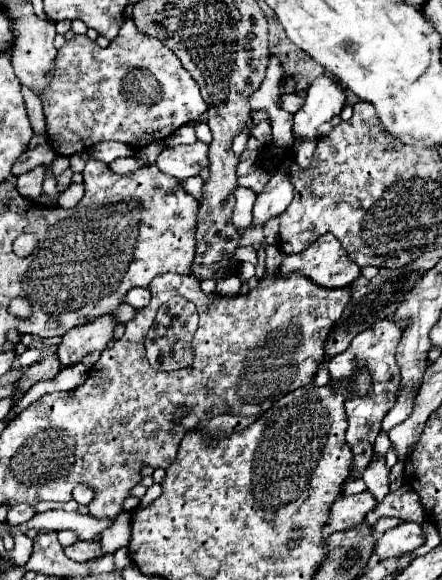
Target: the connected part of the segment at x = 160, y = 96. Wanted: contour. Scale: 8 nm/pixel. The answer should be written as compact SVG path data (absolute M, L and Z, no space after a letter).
M126 19L118 37L102 49L96 41L86 35L74 35L58 51L54 61L54 73L48 87L40 93L46 117L46 131L50 147L56 155L70 157L78 151L88 151L100 141L118 141L128 147L140 149L150 141L162 141L170 137L182 125L200 119L208 105L202 101L200 89L188 71L182 67L180 59L162 41L142 35L132 19Z

